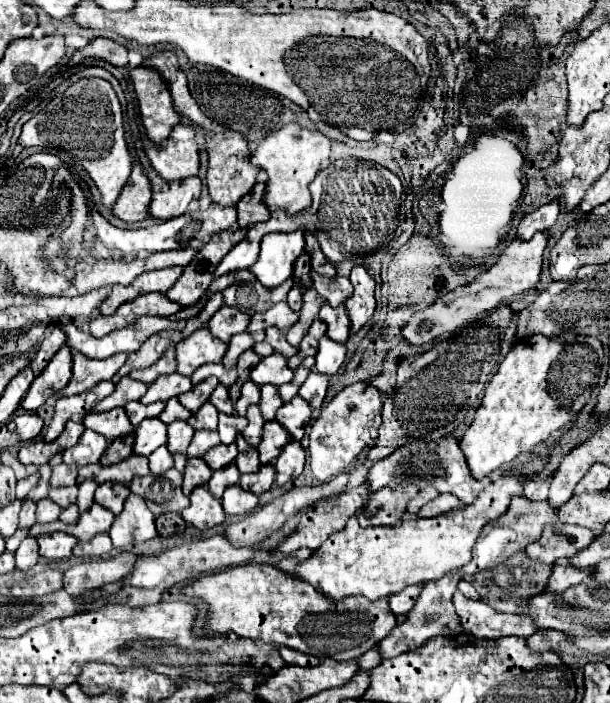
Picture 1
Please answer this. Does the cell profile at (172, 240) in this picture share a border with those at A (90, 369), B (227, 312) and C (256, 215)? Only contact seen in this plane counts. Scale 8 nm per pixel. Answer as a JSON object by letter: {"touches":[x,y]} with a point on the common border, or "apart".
{"A":"apart","B":"apart","C":{"touches":[236,217]}}

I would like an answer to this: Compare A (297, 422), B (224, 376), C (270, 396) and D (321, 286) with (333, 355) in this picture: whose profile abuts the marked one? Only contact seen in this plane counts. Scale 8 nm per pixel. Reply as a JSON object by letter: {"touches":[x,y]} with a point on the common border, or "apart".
{"A":"apart","B":"apart","C":"apart","D":"apart"}

